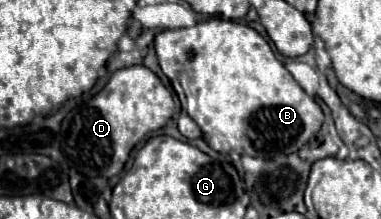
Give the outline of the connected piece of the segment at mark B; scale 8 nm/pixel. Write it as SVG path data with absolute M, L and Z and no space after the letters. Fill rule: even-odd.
M209 19L185 29L165 29L155 35L155 51L163 73L169 77L181 107L201 127L205 143L219 153L239 153L271 159L275 155L297 153L321 129L323 111L309 97L285 65L275 57L269 43L249 25Z

